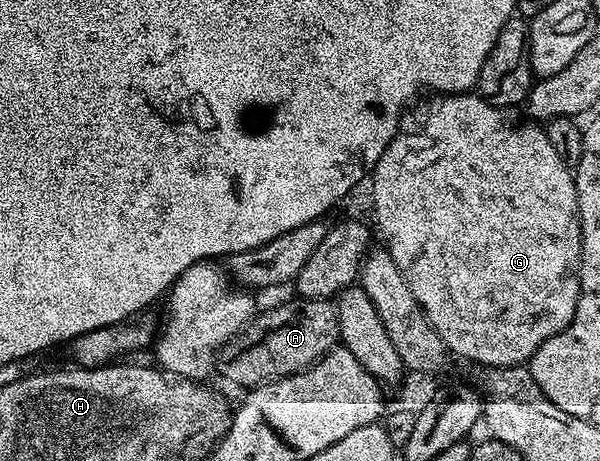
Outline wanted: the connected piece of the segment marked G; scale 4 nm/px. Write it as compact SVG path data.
M471 91L431 95L428 98L428 101L420 100L402 114L398 133L389 143L389 147L385 147L381 159L377 159L370 174L371 201L375 204L374 228L377 233L379 228L387 254L391 256L393 263L397 263L405 283L409 283L417 303L423 308L423 314L454 356L456 353L467 361L476 361L477 364L483 365L482 367L506 369L522 366L530 362L531 356L537 351L537 347L541 347L541 343L557 335L569 324L577 307L577 262L583 236L579 226L579 200L572 170L563 162L561 155L557 155L553 143L549 143L546 128L531 119L522 121L515 114L518 112L514 108L490 105L486 99Z

